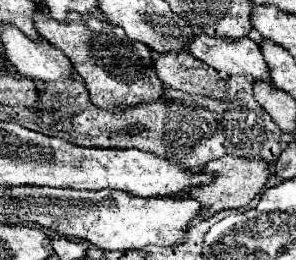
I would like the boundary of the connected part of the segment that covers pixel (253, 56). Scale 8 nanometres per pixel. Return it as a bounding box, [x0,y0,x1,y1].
[188,34,270,80]

